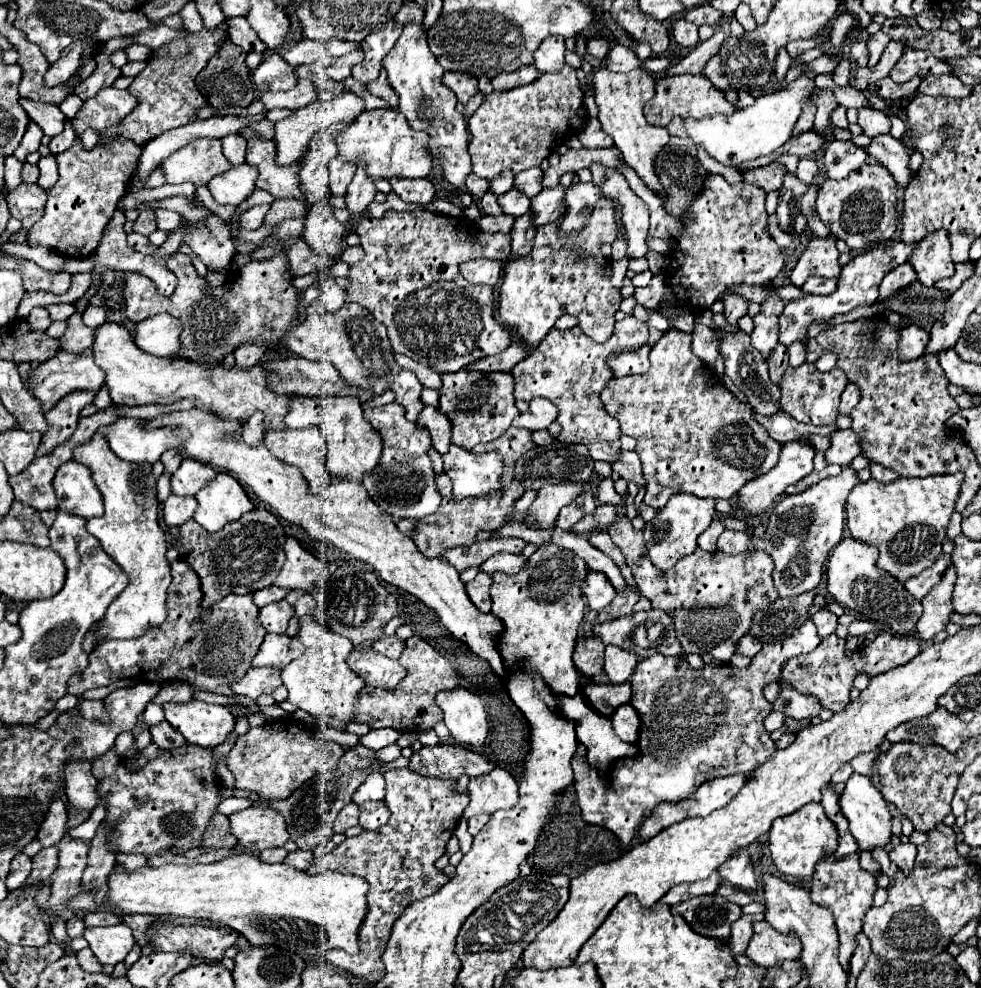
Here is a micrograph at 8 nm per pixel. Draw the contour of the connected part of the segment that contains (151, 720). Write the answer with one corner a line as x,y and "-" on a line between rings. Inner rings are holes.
150,702
150,704
148,704
148,708
146,708
146,712
144,712
144,720
148,722
148,726
154,726
154,724
158,724
160,720
164,720
162,706
158,706
158,704

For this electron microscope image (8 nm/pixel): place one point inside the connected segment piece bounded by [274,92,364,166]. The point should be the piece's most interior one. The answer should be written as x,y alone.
293,134

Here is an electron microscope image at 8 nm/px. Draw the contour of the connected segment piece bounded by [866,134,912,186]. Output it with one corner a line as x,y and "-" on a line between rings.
878,134
878,136
872,138
872,142
866,148
866,152
876,162
884,164
892,172
892,176
896,178
896,182
900,186
906,186
912,180
912,172
908,168
908,160
910,160
908,154
910,152
900,140
892,138
890,134

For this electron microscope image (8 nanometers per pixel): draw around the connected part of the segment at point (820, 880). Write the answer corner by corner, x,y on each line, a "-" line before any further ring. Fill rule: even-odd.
858,854
848,856
844,860
836,860
834,856
822,860
816,866
816,876
812,878
812,900
834,914
834,922
840,936
840,960
844,960
844,968
848,972
848,960
856,950
856,936
862,932
862,918
864,912
872,906
872,896
876,892
876,878
874,874
866,872
858,864

